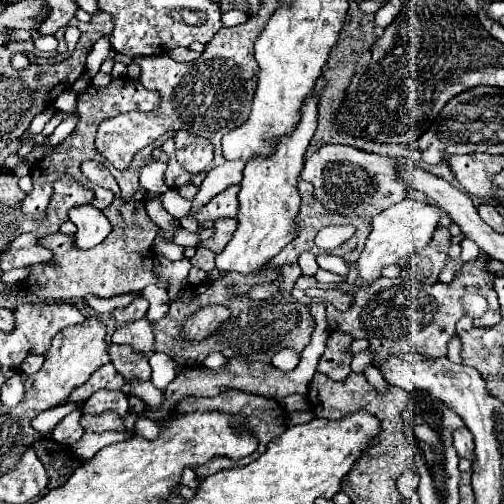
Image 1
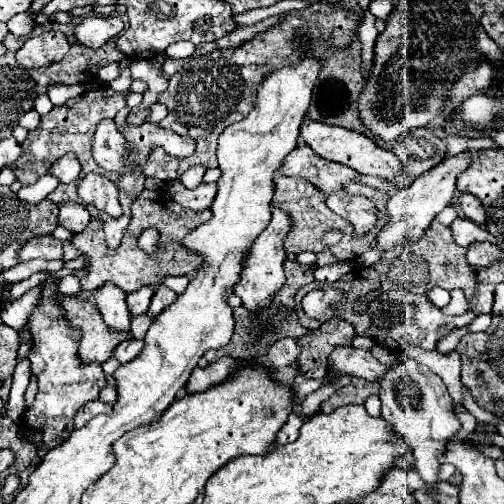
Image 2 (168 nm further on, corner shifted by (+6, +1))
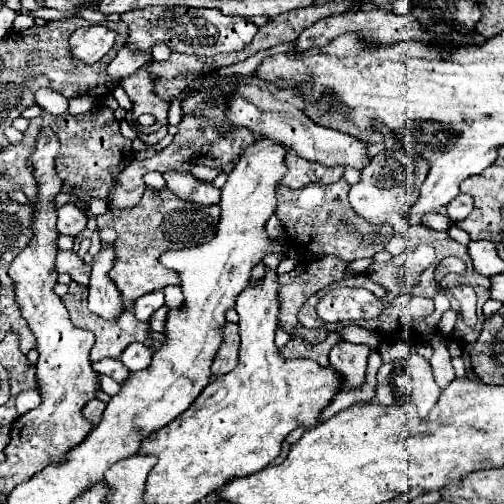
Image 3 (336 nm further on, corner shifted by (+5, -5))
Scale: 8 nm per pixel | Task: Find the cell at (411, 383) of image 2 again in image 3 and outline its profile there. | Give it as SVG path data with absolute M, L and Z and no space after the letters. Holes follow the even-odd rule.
M415 348L411 350L409 358L407 360L395 360L395 362L387 362L379 368L377 372L377 402L379 404L393 404L393 402L401 402L401 398L409 398L411 394L411 400L415 402L415 406L419 408L419 414L421 416L427 416L429 410L437 404L437 398L439 398L439 386L435 384L433 380L433 370L431 370L431 364L419 356L415 352Z

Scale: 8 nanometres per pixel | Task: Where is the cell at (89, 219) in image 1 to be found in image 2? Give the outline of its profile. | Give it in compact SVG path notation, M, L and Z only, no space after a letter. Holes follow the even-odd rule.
M62 202L60 204L60 214L58 214L58 222L60 226L64 226L66 230L70 230L72 234L84 232L86 226L90 224L90 212L84 208L84 204L78 202Z

